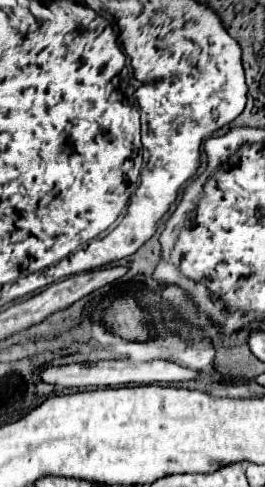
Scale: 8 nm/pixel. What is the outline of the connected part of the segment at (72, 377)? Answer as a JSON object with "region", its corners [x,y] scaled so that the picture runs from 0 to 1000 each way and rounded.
{"region":[[[475,733],[445,739],[362,739],[362,743],[302,743],[257,752],[174,752],[151,760],[151,780],[204,793],[242,797],[445,797],[483,789],[589,789],[589,784],[702,784],[747,776],[740,764],[687,756],[642,739],[574,739],[574,743],[506,743]]]}

